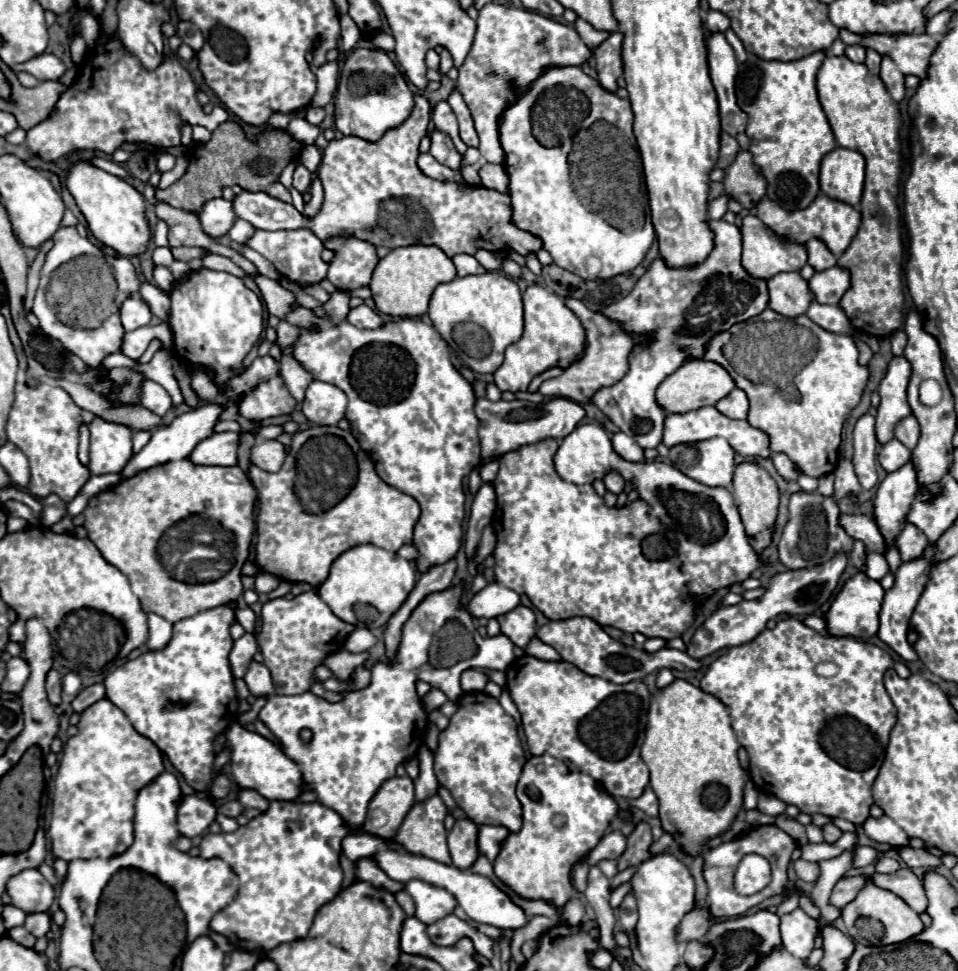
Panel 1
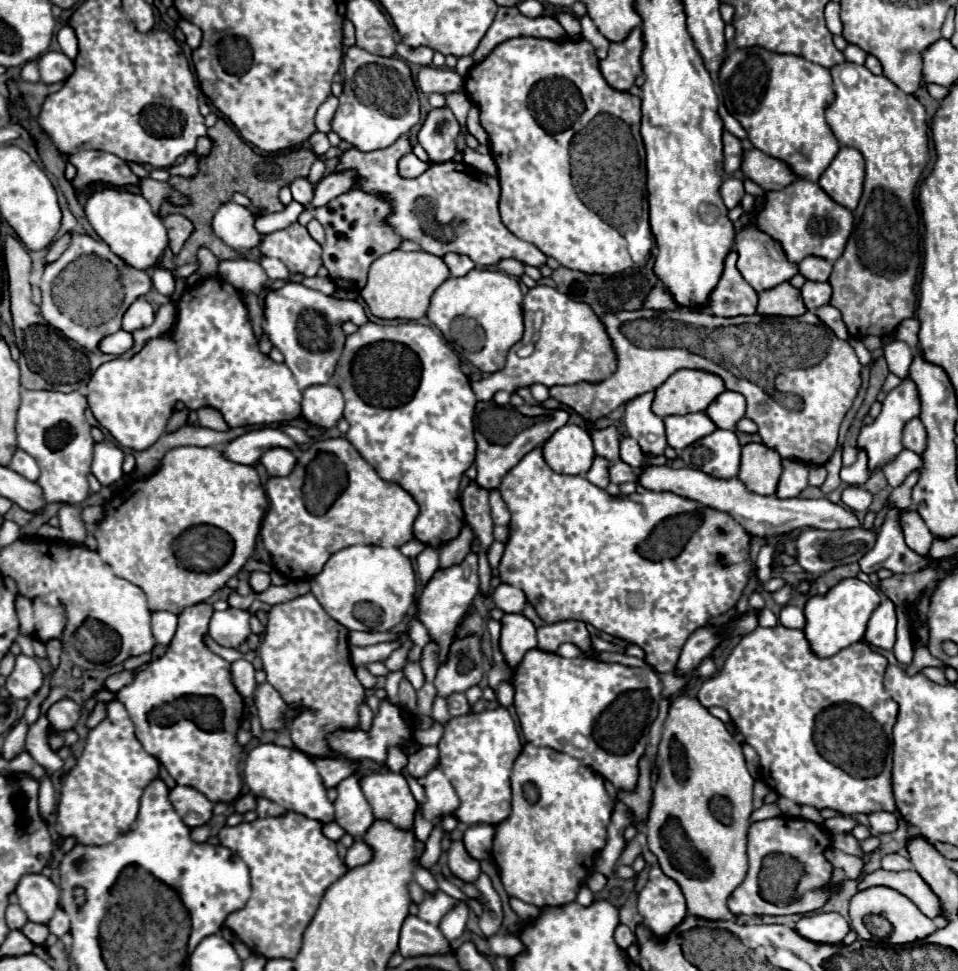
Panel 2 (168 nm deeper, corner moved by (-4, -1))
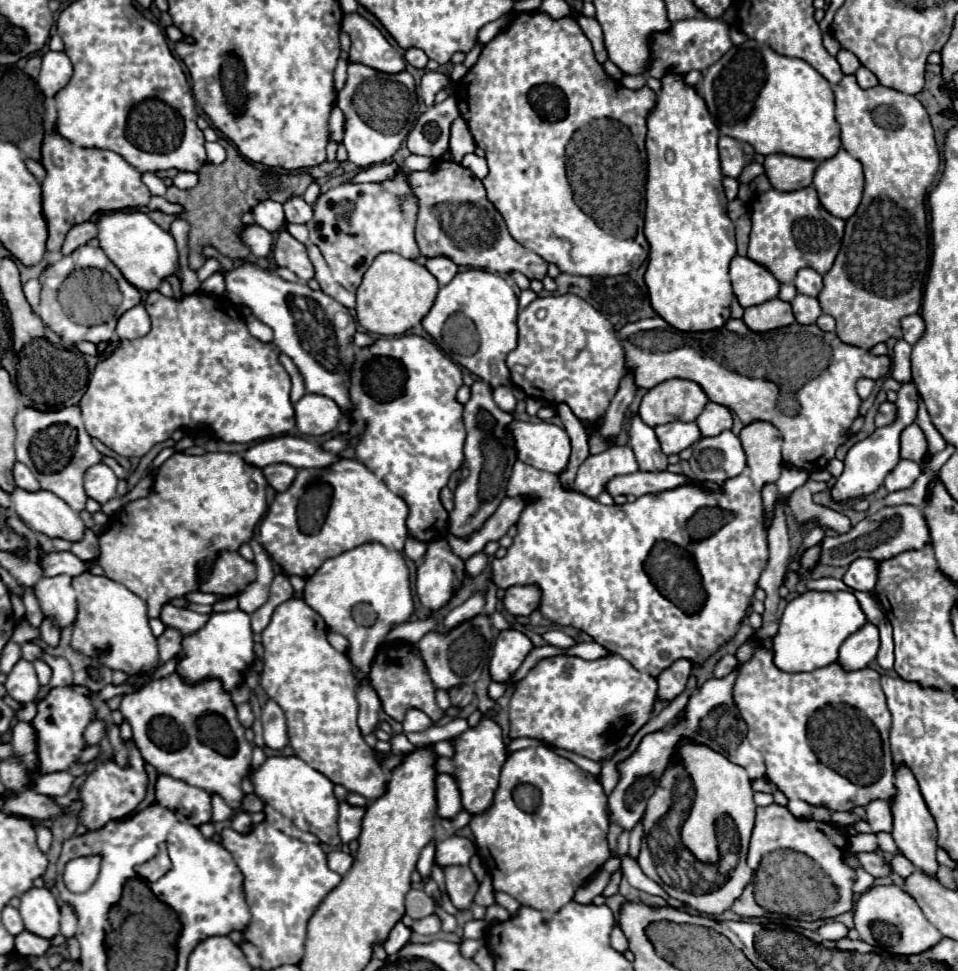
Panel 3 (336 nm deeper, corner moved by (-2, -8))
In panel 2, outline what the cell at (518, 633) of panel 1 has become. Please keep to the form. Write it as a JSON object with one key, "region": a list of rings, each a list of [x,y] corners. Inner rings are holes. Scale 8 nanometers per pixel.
{"region":[[[504,614],[500,620],[500,652],[504,654],[506,664],[514,670],[524,654],[536,648],[536,628],[534,624],[522,614]]]}

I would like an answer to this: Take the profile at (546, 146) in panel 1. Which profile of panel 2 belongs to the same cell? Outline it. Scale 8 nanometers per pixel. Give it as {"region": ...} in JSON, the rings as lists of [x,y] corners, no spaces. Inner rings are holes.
{"region":[[[582,36],[578,42],[566,40],[546,40],[546,38],[512,38],[498,44],[482,62],[474,64],[466,74],[466,94],[474,106],[478,104],[480,110],[480,124],[488,134],[490,140],[490,154],[498,166],[498,182],[500,182],[500,216],[504,226],[516,234],[518,238],[534,244],[546,256],[556,258],[562,266],[580,270],[584,274],[616,274],[626,268],[632,268],[634,262],[628,254],[626,232],[638,230],[640,224],[648,226],[648,196],[646,196],[646,156],[644,144],[640,138],[640,96],[632,96],[628,92],[614,90],[602,76],[598,68],[598,58],[594,54],[592,44]],[[580,142],[582,146],[576,148],[574,144]]]}

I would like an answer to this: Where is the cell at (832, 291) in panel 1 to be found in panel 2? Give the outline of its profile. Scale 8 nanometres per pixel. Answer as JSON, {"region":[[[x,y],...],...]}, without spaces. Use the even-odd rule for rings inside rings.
{"region":[[[806,282],[806,284],[800,288],[800,294],[802,294],[804,306],[806,306],[810,312],[816,312],[820,306],[824,306],[824,304],[830,302],[832,288],[830,288],[828,282]]]}

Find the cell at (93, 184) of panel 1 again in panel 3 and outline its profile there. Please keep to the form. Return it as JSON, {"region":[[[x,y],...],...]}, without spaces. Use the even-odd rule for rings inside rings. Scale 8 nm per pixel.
{"region":[[[136,209],[104,213],[100,215],[96,227],[102,251],[134,287],[142,291],[154,291],[162,279],[176,273],[178,251],[174,239],[168,231],[158,227],[146,213]]]}

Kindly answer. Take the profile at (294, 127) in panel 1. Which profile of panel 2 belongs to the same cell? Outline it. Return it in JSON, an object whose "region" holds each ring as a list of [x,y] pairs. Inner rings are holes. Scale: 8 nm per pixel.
{"region":[[[366,52],[364,58],[350,58],[348,62],[344,62],[344,92],[340,96],[340,106],[336,110],[332,130],[342,140],[354,144],[358,150],[372,152],[392,146],[414,124],[418,124],[420,106],[418,106],[418,92],[412,80],[412,72],[404,60],[372,56],[374,70],[366,72],[366,68],[368,68]],[[358,94],[364,96],[358,98]]]}

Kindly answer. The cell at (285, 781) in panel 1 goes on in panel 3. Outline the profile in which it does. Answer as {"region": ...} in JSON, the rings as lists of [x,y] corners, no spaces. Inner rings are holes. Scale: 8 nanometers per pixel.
{"region":[[[268,757],[256,771],[252,771],[250,781],[254,785],[254,793],[270,807],[288,817],[298,829],[314,833],[326,845],[338,847],[342,845],[338,837],[338,799],[334,797],[334,783],[326,779],[320,771],[312,769],[308,763],[292,757]]]}

